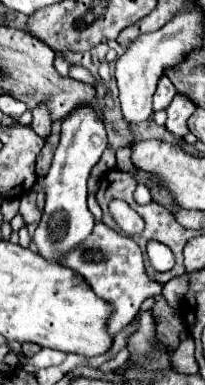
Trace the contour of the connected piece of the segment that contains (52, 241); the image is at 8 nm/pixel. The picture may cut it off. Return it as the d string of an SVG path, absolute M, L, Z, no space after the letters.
M82 105L76 109L76 113L70 113L62 121L62 135L60 145L54 153L52 167L48 175L40 181L46 189L46 205L44 215L32 235L32 241L36 243L40 255L50 263L60 263L60 257L66 257L80 241L84 241L94 227L94 217L86 207L86 181L90 175L90 169L98 163L102 151L108 145L104 119L96 111L94 105Z

